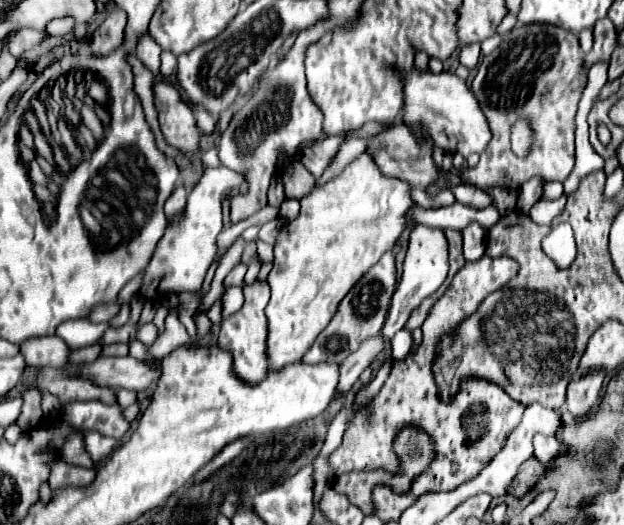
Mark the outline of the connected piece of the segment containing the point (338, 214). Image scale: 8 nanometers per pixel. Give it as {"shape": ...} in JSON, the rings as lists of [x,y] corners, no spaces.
{"shape":[[[364,153],[348,163],[340,175],[332,177],[320,189],[310,191],[300,201],[298,219],[284,227],[284,235],[278,235],[274,267],[268,275],[272,289],[266,307],[268,371],[280,371],[284,365],[300,361],[330,323],[346,293],[396,245],[404,229],[412,223],[408,215],[414,207],[410,193],[410,183],[382,175],[372,155]]]}

